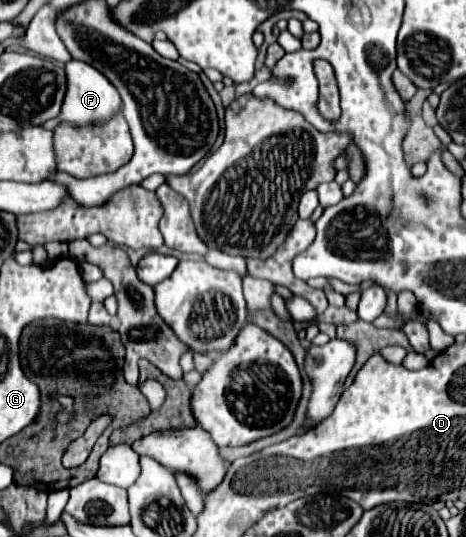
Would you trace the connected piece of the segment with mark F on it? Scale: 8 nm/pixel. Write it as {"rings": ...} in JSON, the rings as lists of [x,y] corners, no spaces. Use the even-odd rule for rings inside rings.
{"rings":[[[69,60],[65,64],[65,74],[67,74],[67,94],[65,94],[63,110],[55,120],[45,122],[47,130],[53,130],[61,120],[67,120],[73,124],[99,124],[109,120],[115,112],[121,110],[121,98],[115,86],[97,68],[79,60]]]}

